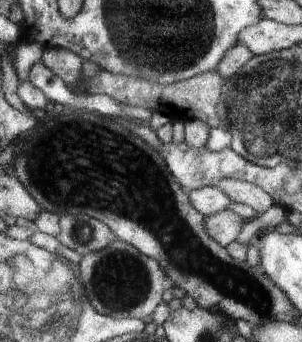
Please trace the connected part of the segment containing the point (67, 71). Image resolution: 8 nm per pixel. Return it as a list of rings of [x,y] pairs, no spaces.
[[[47,48],[40,59],[47,67],[50,67],[65,83],[73,85],[81,77],[83,58],[72,50],[60,48]]]

